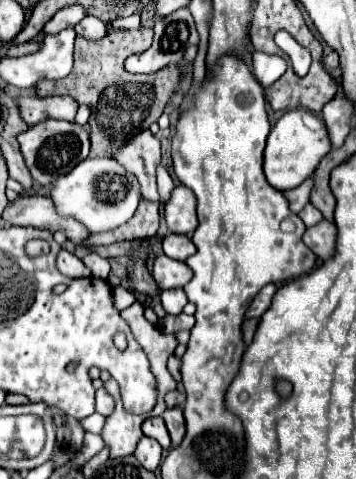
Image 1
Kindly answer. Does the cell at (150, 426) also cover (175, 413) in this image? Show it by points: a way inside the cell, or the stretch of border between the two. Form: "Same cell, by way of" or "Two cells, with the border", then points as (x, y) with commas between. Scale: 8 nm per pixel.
Two cells, with the border (162, 416), (162, 418), (165, 420), (165, 425), (167, 426), (170, 435), (171, 449)

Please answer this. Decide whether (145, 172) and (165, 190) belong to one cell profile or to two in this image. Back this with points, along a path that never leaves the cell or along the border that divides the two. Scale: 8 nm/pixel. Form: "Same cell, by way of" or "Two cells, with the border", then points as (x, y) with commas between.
Two cells, with the border (160, 203), (160, 195), (158, 192), (158, 185), (156, 182), (156, 168), (157, 165), (161, 161), (163, 161)

